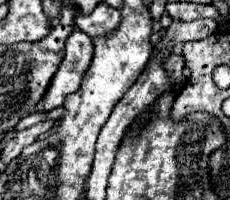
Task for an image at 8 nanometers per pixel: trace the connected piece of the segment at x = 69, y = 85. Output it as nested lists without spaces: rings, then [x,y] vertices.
[[[79,28],[73,30],[73,34],[67,40],[65,46],[65,58],[59,64],[59,70],[55,72],[53,80],[51,80],[51,90],[47,92],[41,102],[37,104],[37,112],[49,112],[53,108],[63,106],[65,98],[73,92],[77,92],[81,78],[85,74],[85,70],[89,68],[93,58],[93,42],[91,38],[81,32]]]

